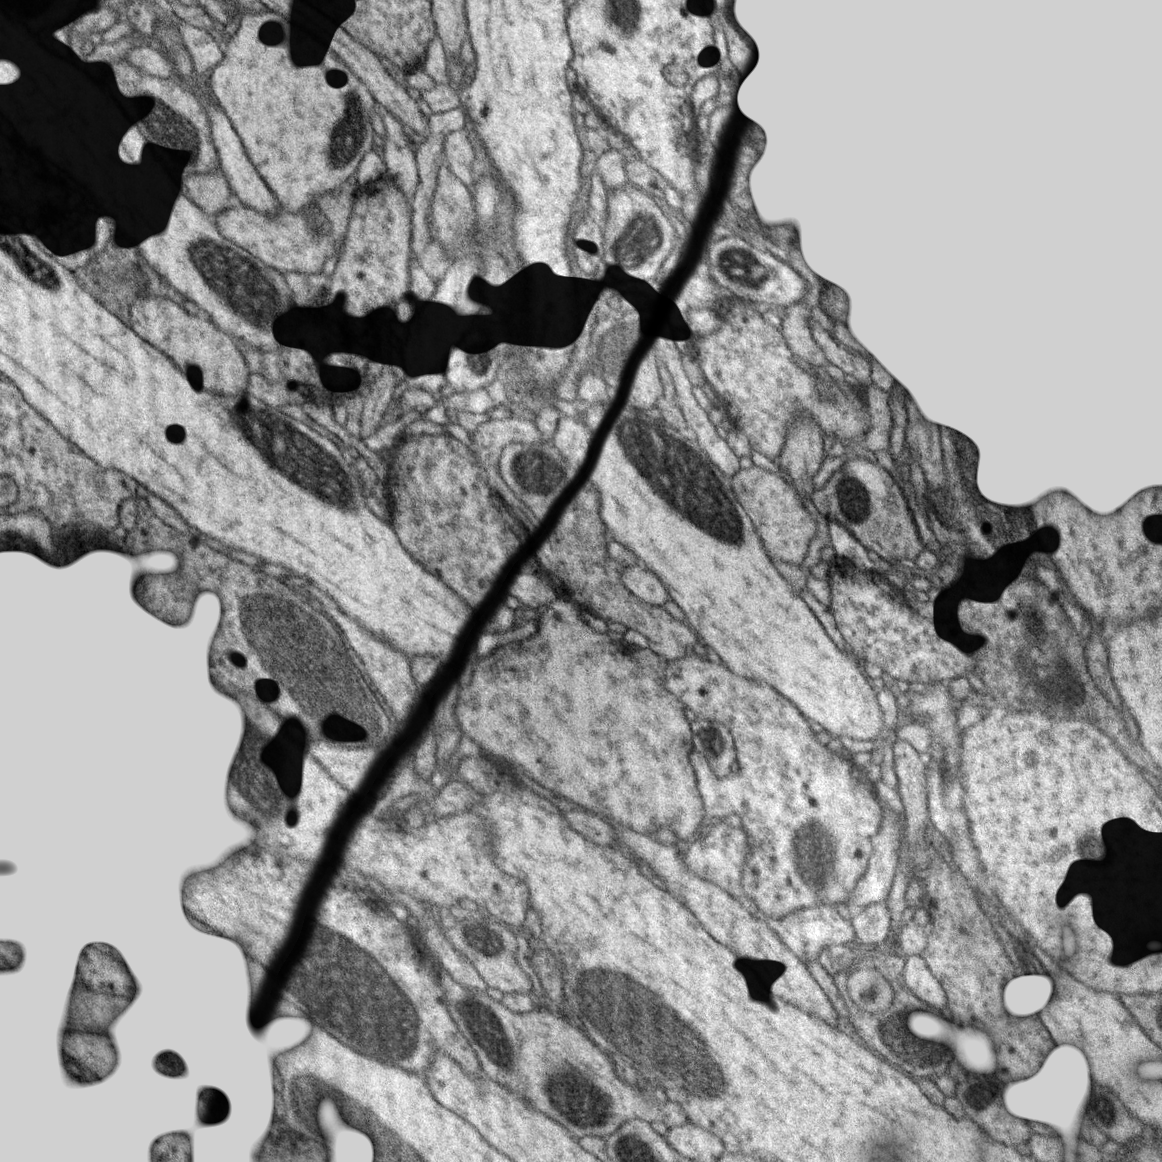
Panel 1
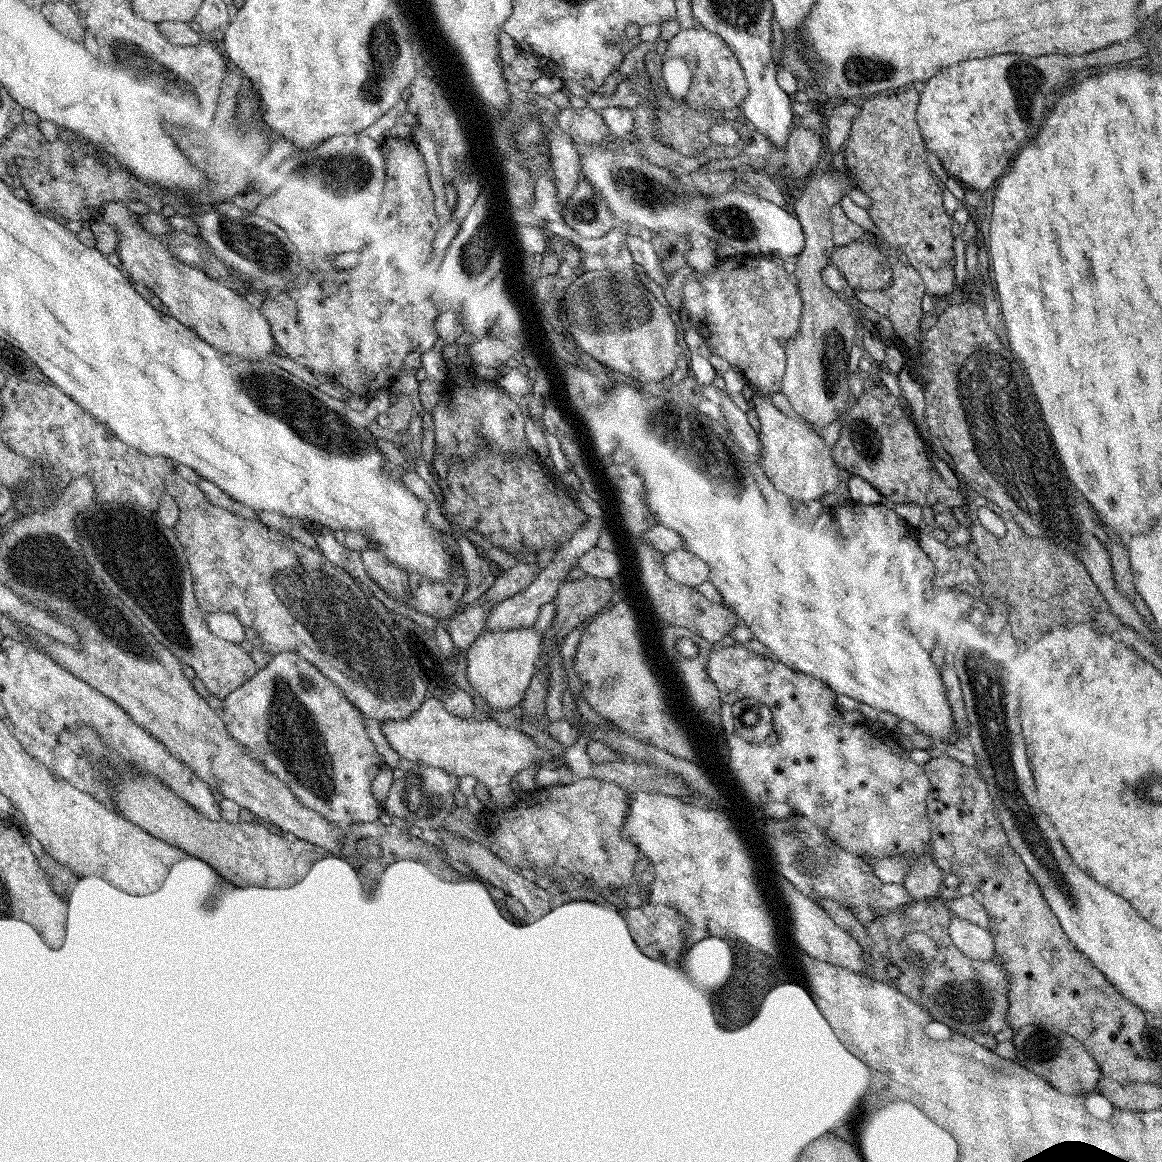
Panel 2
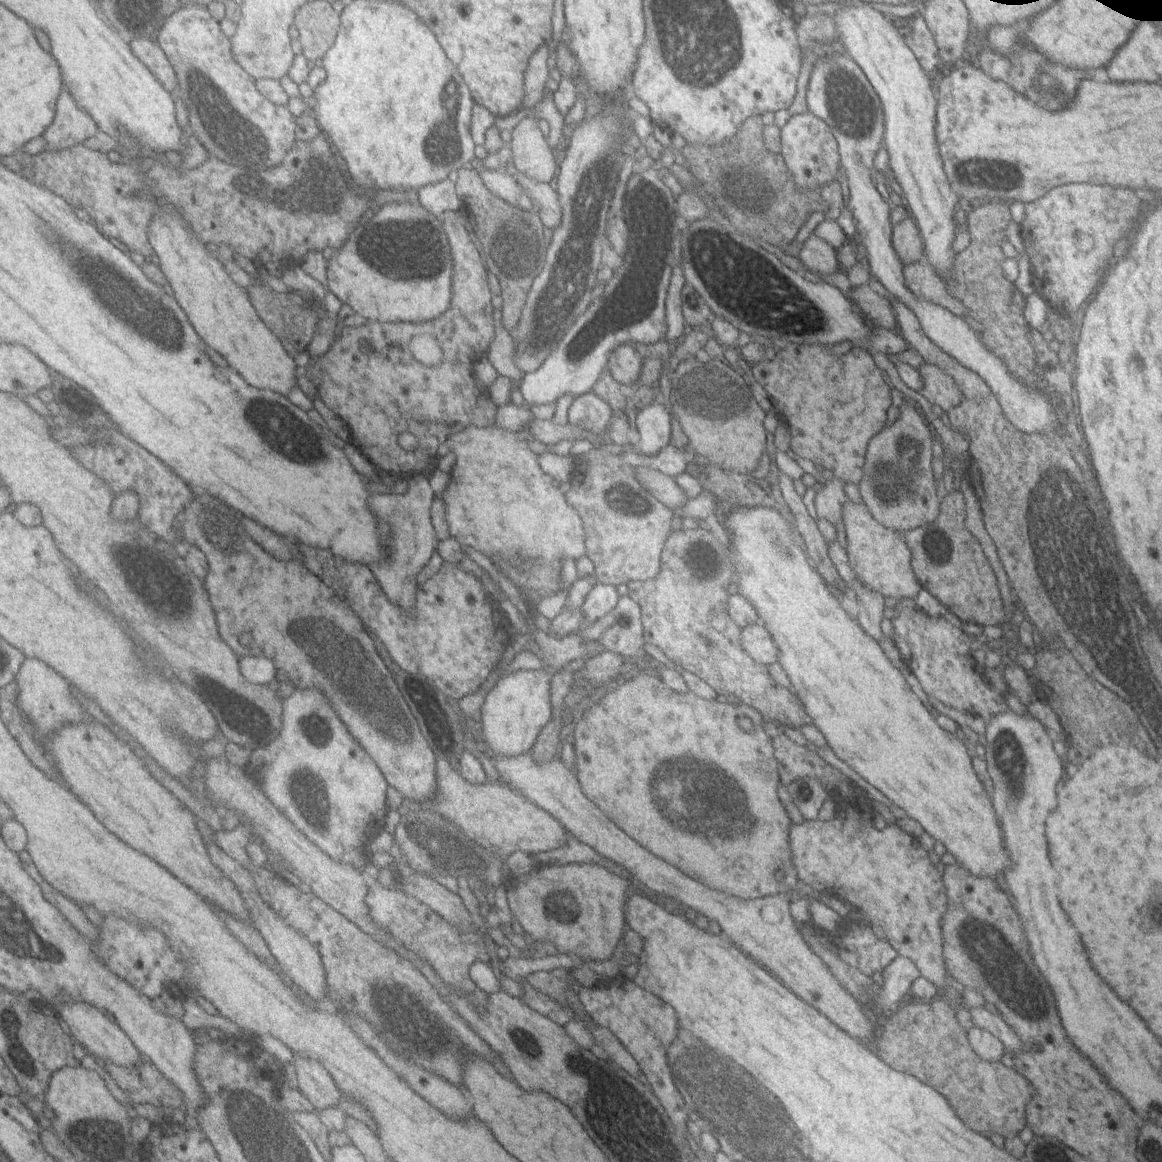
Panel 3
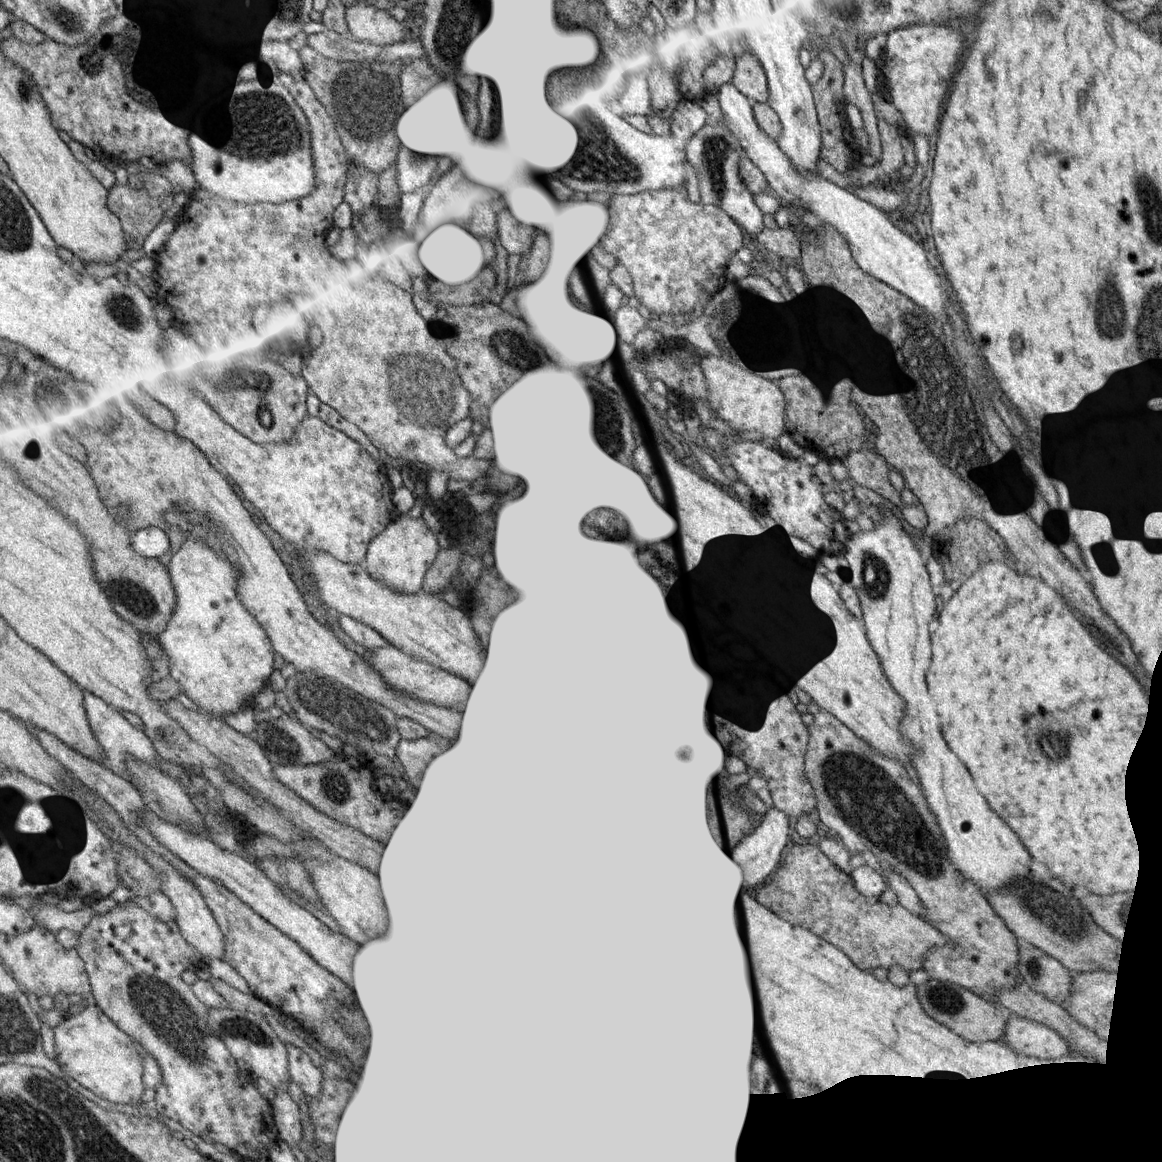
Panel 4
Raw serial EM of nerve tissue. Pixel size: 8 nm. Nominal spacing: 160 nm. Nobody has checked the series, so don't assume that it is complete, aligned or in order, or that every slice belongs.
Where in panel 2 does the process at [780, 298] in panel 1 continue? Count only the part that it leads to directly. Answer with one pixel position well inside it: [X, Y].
[641, 193]

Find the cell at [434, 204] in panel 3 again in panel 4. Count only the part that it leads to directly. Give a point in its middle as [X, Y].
[287, 60]

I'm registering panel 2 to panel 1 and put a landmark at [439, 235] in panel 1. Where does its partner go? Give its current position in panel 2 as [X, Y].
[467, 178]

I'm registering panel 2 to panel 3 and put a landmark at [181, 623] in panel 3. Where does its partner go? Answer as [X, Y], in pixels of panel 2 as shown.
[158, 586]

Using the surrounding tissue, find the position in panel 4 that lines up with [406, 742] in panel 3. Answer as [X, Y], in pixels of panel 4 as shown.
[291, 608]

